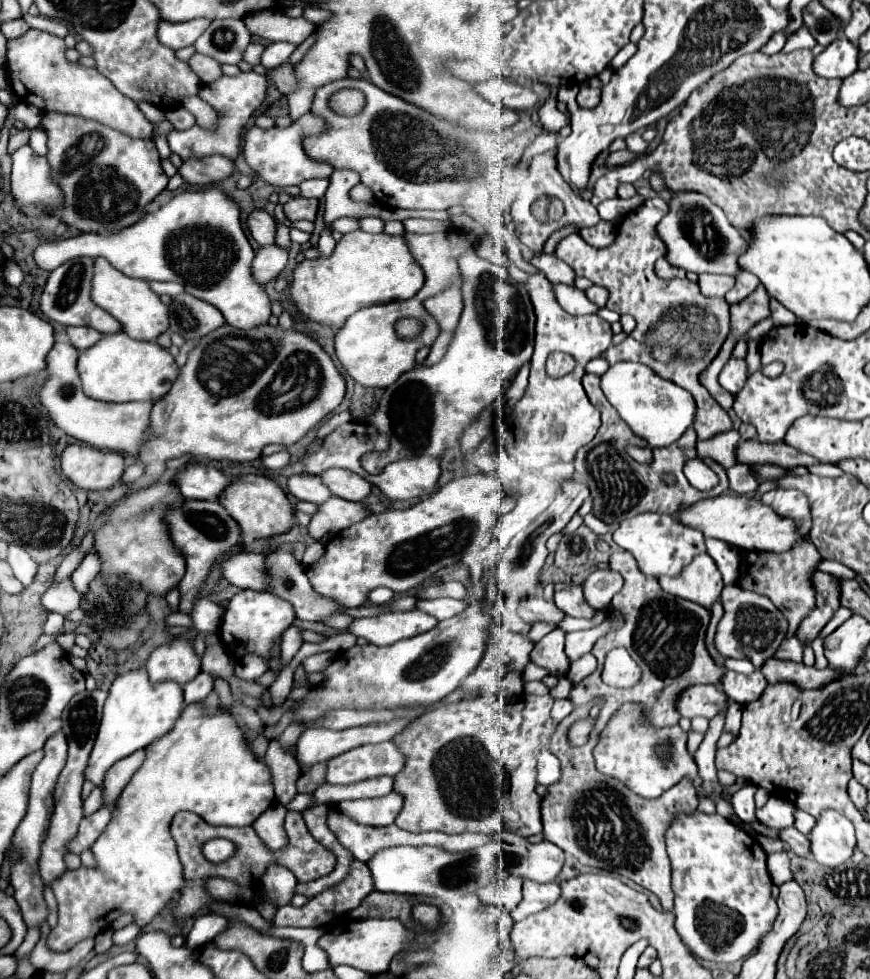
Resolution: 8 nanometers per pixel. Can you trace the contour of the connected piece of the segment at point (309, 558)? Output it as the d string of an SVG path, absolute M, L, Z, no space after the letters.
M319 541L315 542L310 547L307 547L302 560L303 564L306 567L310 566L310 564L313 564L319 558L321 558L324 552L325 552L325 548L323 544L321 544Z

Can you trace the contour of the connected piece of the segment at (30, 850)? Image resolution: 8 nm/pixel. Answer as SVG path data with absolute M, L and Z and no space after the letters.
M56 732L56 736L52 736L46 742L44 758L32 774L28 812L26 812L24 820L20 822L20 826L14 834L14 840L12 840L12 850L18 852L18 858L12 864L10 884L14 888L14 900L18 902L18 906L22 910L24 924L28 928L40 926L48 918L48 906L44 902L44 884L42 884L42 878L40 878L40 872L38 872L38 860L40 860L40 846L42 846L42 840L44 840L46 830L50 826L50 816L52 816L52 810L54 810L54 786L56 786L56 780L58 780L64 764L66 764L66 758L68 758L66 736L62 732Z

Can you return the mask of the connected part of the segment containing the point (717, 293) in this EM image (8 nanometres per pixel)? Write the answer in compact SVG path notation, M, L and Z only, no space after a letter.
M700 274L698 284L704 296L712 298L724 298L724 294L736 284L734 276L722 276L722 274Z

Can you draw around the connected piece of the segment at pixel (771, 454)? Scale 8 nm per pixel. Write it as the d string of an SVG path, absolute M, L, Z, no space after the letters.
M742 440L738 444L738 462L740 464L776 464L782 468L792 468L792 466L812 466L818 460L784 442L764 444L758 440Z

